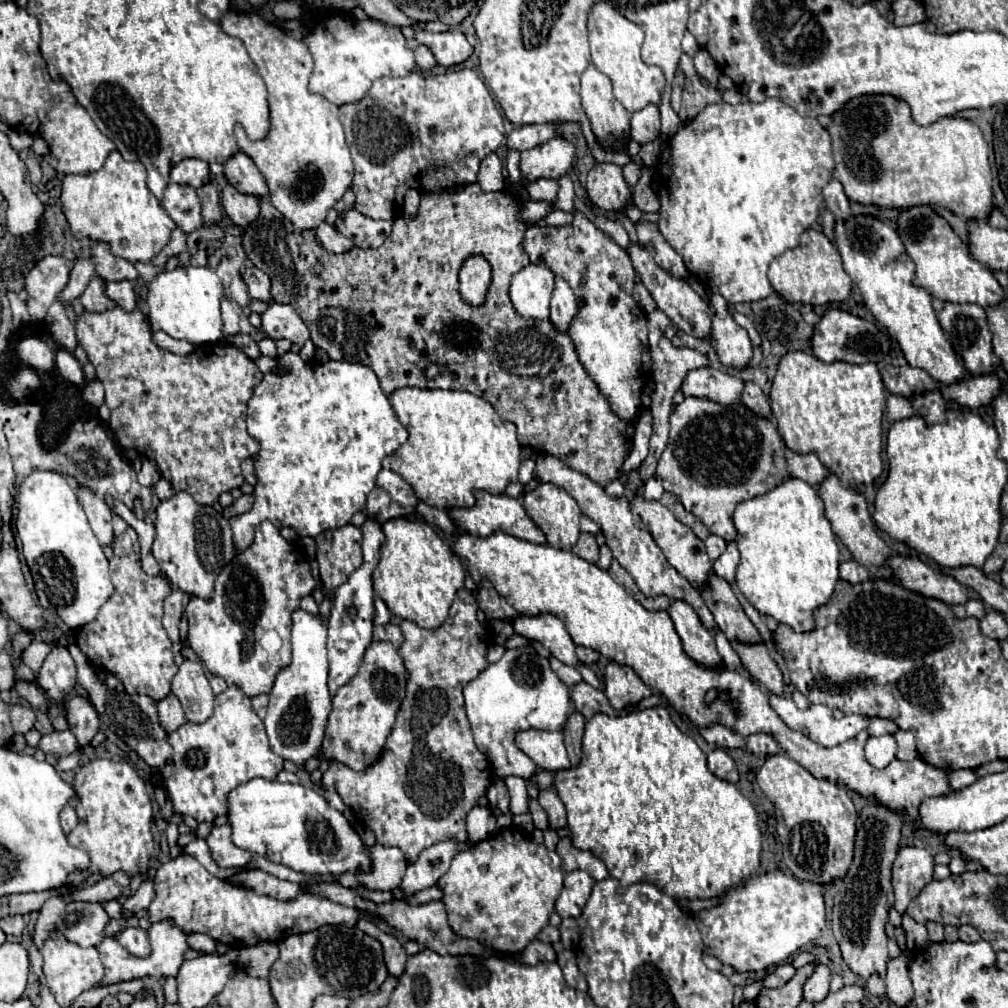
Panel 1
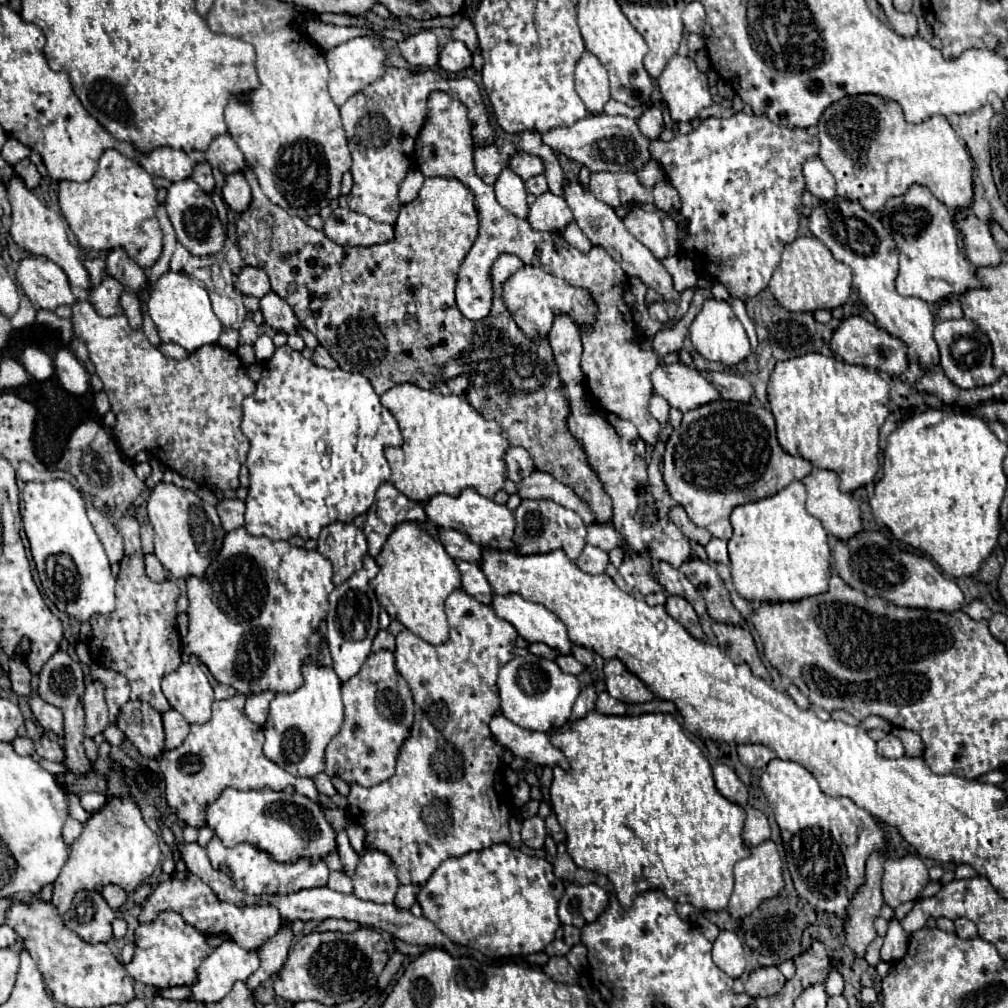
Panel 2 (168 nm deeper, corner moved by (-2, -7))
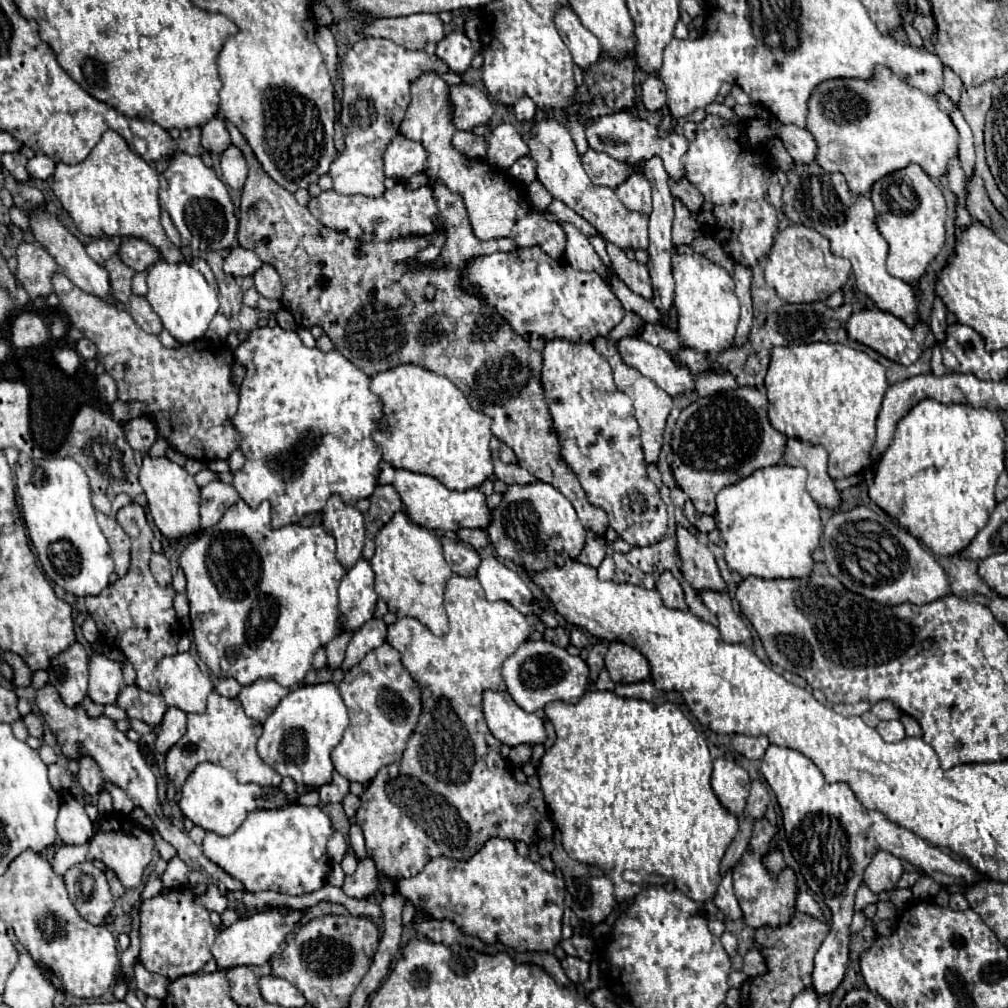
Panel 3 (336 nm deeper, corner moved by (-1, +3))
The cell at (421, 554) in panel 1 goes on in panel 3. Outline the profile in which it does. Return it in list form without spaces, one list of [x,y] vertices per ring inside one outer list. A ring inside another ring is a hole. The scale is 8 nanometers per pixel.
[[[403,511],[395,513],[387,525],[375,537],[377,549],[371,559],[375,571],[375,591],[385,599],[391,613],[397,617],[415,617],[427,625],[435,635],[449,631],[449,621],[443,605],[443,589],[451,577],[451,567],[447,565],[439,539],[429,529],[415,525],[407,519]]]

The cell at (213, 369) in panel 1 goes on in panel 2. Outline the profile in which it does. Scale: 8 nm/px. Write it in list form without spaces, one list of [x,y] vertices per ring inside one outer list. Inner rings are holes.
[[[88,301],[72,307],[72,325],[74,335],[86,343],[90,361],[104,383],[104,391],[116,415],[112,431],[126,457],[132,459],[136,453],[148,451],[168,469],[176,473],[180,471],[182,477],[192,479],[198,485],[210,485],[214,489],[214,481],[208,473],[218,471],[218,491],[236,491],[240,487],[238,471],[248,455],[248,439],[244,439],[244,433],[240,431],[242,401],[256,391],[256,383],[248,377],[246,367],[234,351],[222,349],[220,345],[208,345],[190,353],[182,361],[166,359],[158,347],[150,345],[140,329],[132,329],[128,325],[124,315],[100,317]]]

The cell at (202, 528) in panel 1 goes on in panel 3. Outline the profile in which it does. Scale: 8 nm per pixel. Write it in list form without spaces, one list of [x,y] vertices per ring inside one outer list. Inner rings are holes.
[[[145,453],[139,471],[139,483],[147,495],[147,507],[153,515],[153,521],[165,537],[181,541],[189,535],[199,533],[199,487],[193,475],[189,475],[183,467],[179,467],[165,455],[151,457]]]

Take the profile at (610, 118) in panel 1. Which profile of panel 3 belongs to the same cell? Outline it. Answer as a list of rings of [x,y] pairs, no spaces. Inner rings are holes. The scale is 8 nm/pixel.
[[[571,7],[557,9],[555,25],[557,25],[557,31],[559,31],[563,43],[569,47],[573,61],[579,67],[585,69],[599,59],[599,55],[601,55],[599,39],[581,25],[579,17],[575,15],[575,11]]]

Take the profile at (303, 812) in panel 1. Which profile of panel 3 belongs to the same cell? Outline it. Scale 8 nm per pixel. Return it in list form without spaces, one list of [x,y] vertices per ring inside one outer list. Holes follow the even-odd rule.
[[[199,763],[189,777],[185,779],[179,793],[179,809],[181,813],[199,825],[205,831],[213,831],[217,835],[231,835],[245,821],[247,813],[253,809],[275,809],[285,805],[287,797],[277,787],[259,787],[259,785],[243,785],[235,779],[235,775],[217,765],[217,763]]]

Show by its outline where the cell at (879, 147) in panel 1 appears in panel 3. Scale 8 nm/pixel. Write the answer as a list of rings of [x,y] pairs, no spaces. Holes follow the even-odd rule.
[[[877,65],[873,77],[871,77],[871,79],[865,79],[865,81],[863,81],[863,79],[827,79],[827,81],[819,83],[819,85],[813,89],[813,93],[811,93],[807,105],[809,105],[809,113],[807,113],[807,125],[805,125],[805,127],[807,127],[807,131],[813,135],[813,139],[817,141],[817,163],[819,163],[825,171],[829,171],[829,173],[835,173],[835,171],[843,173],[845,179],[847,179],[847,183],[849,183],[849,189],[851,189],[853,193],[869,195],[871,185],[873,185],[879,177],[885,177],[887,173],[893,173],[895,169],[903,169],[903,165],[909,165],[909,163],[921,165],[923,171],[925,171],[931,179],[937,179],[937,177],[941,177],[941,175],[947,173],[947,163],[949,163],[949,159],[951,159],[953,155],[957,155],[959,133],[957,133],[953,121],[949,119],[949,115],[939,109],[937,101],[935,101],[931,95],[927,95],[927,93],[923,93],[923,91],[919,91],[919,89],[915,89],[915,87],[909,87],[905,81],[901,81],[899,77],[895,77],[895,73],[891,73],[891,71],[889,71],[887,67],[883,67],[883,65]]]

